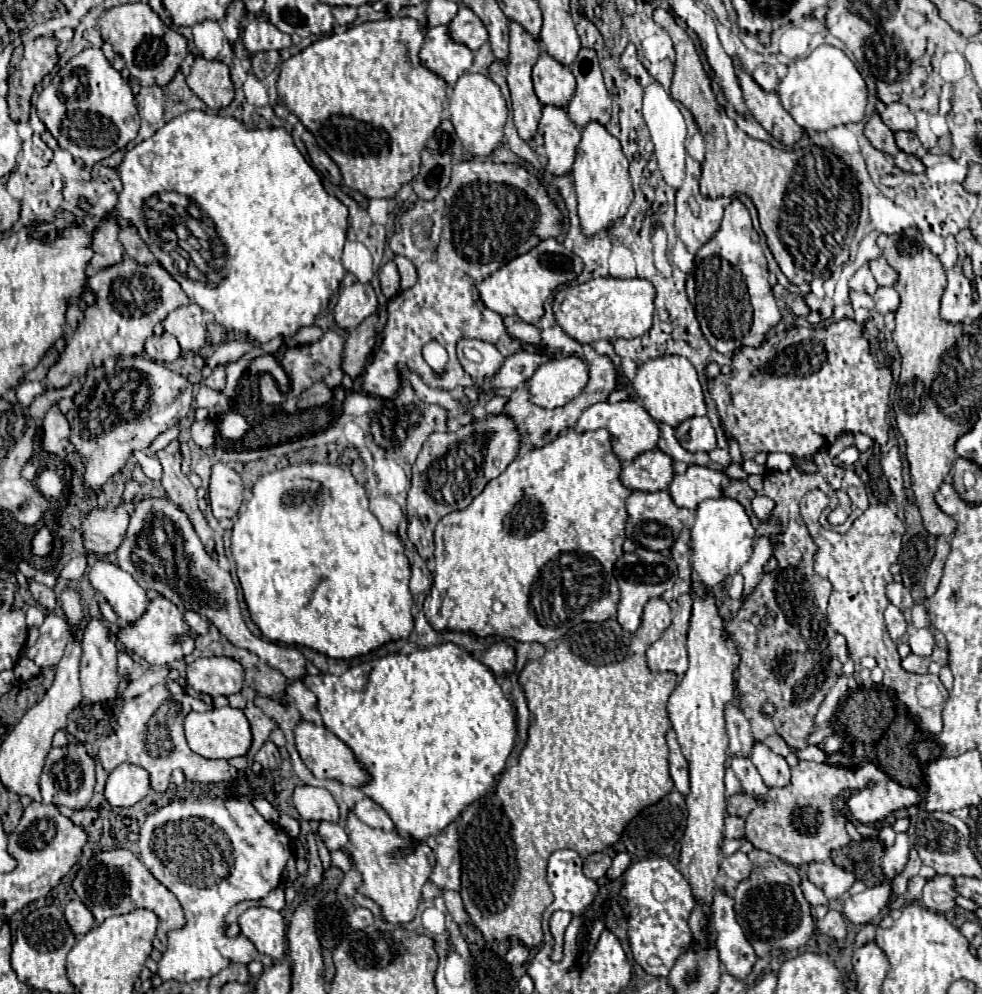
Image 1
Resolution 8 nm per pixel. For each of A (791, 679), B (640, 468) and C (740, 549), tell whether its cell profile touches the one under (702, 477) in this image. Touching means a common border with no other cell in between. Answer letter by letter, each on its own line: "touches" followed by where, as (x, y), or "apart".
A: touches (727, 486)
B: touches (671, 482)
C: touches (708, 499)

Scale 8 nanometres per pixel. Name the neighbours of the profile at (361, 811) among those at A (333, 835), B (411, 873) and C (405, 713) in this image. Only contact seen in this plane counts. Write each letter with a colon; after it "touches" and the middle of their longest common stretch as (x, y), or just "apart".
A: apart
B: touches (369, 824)
C: touches (384, 810)

